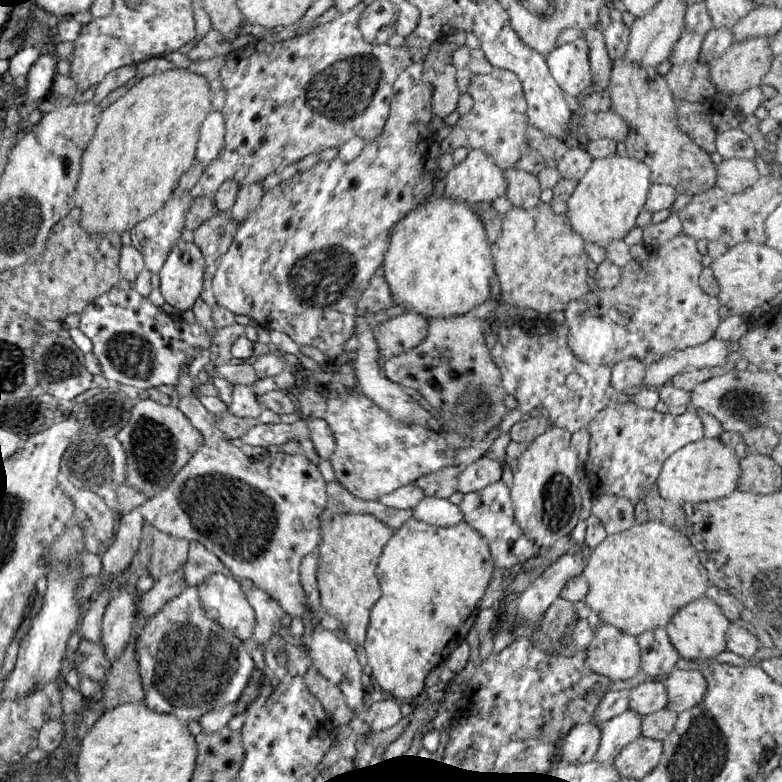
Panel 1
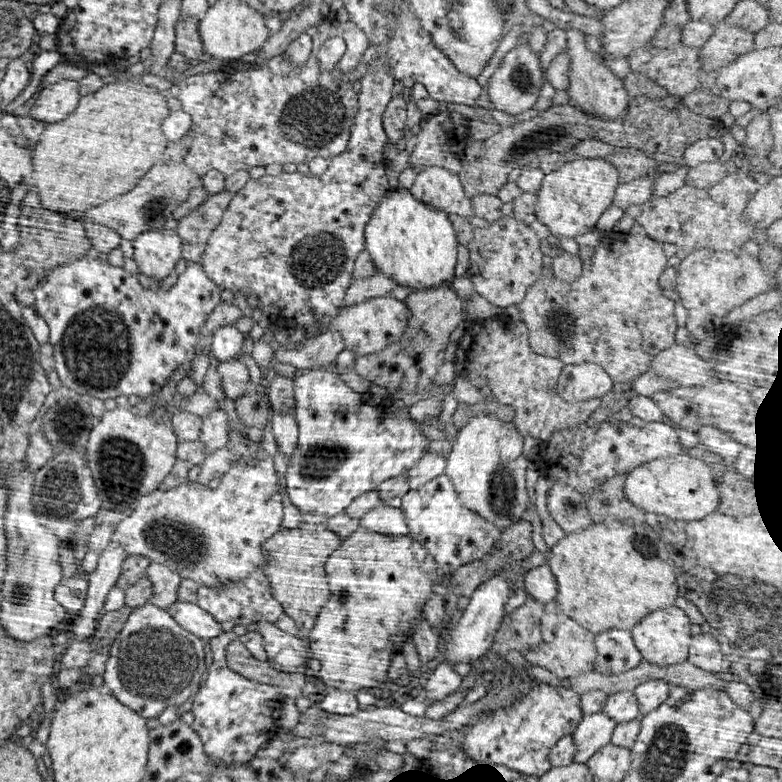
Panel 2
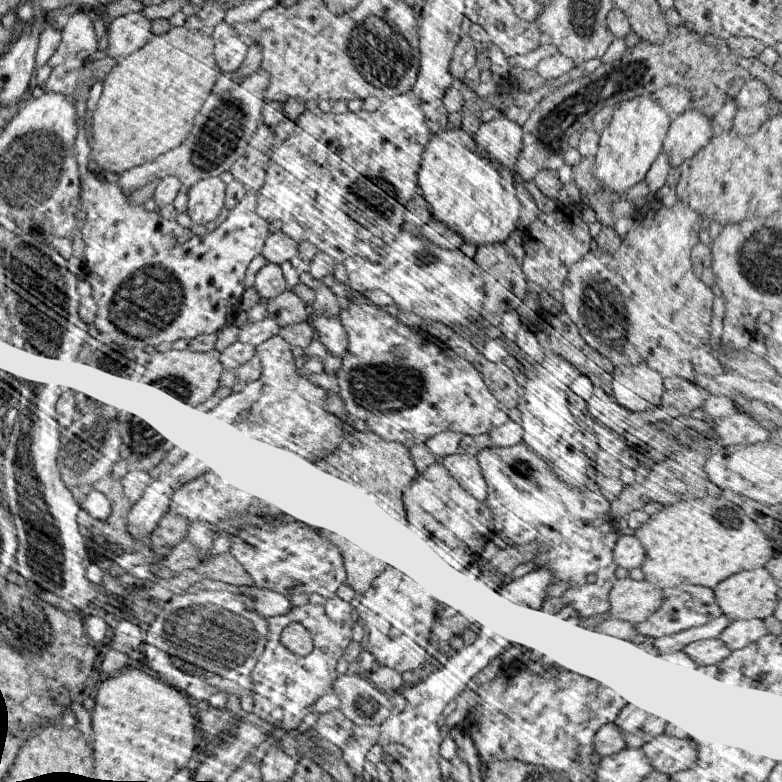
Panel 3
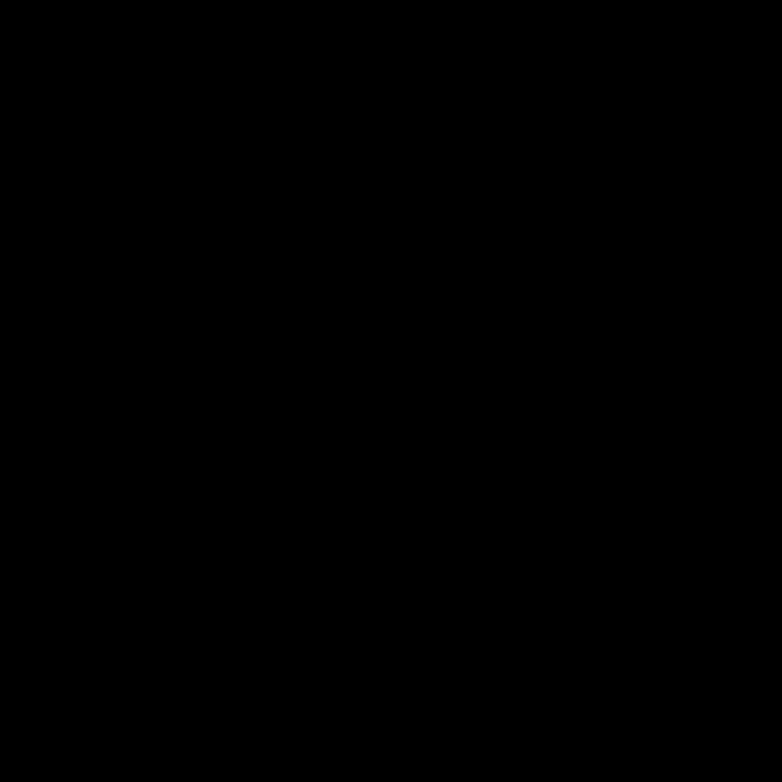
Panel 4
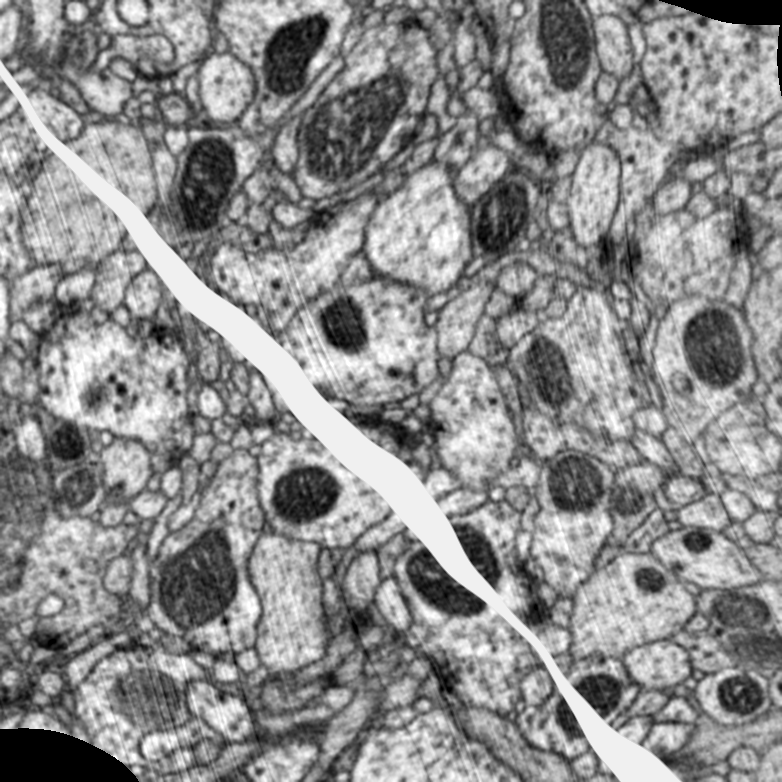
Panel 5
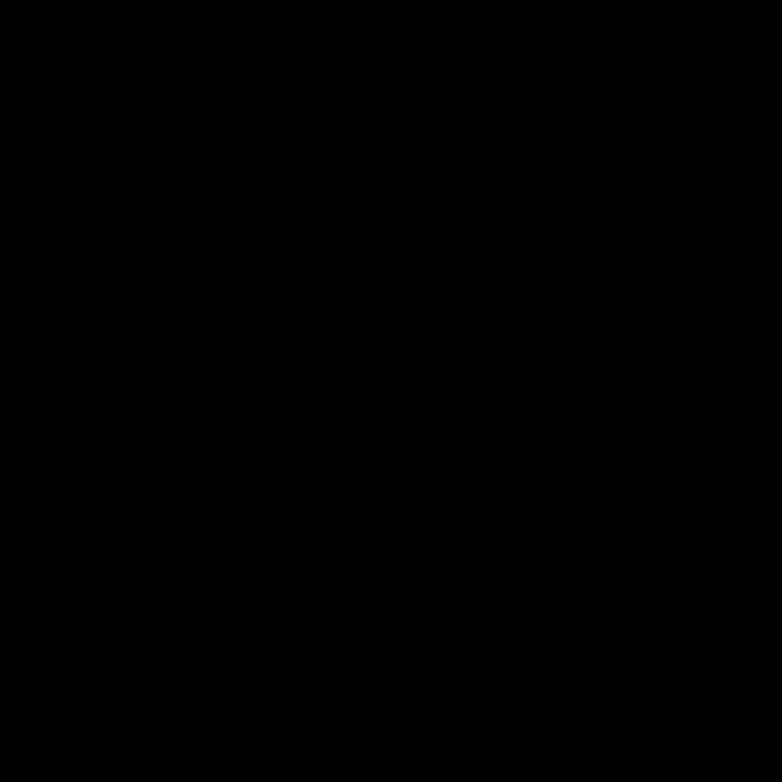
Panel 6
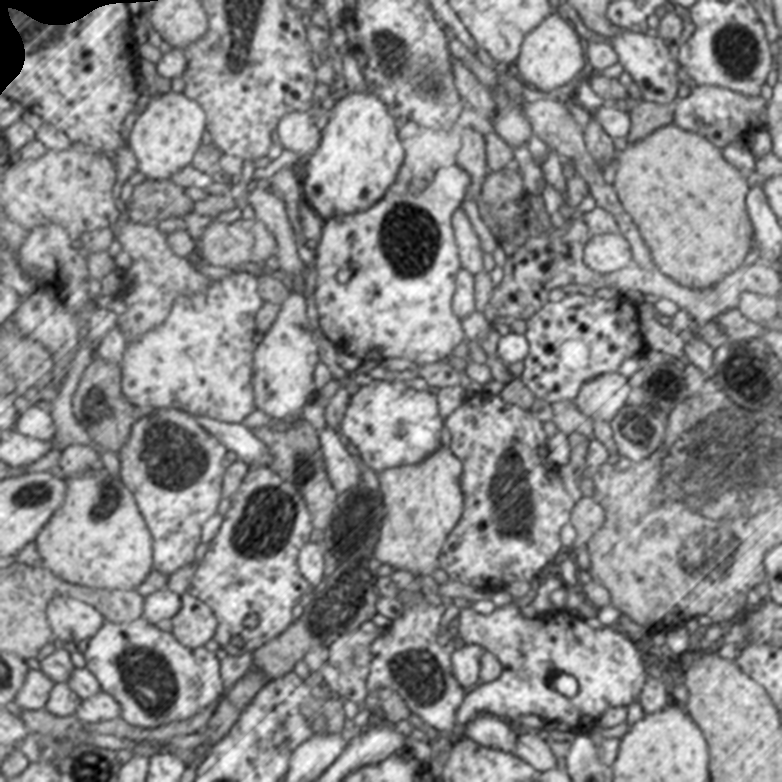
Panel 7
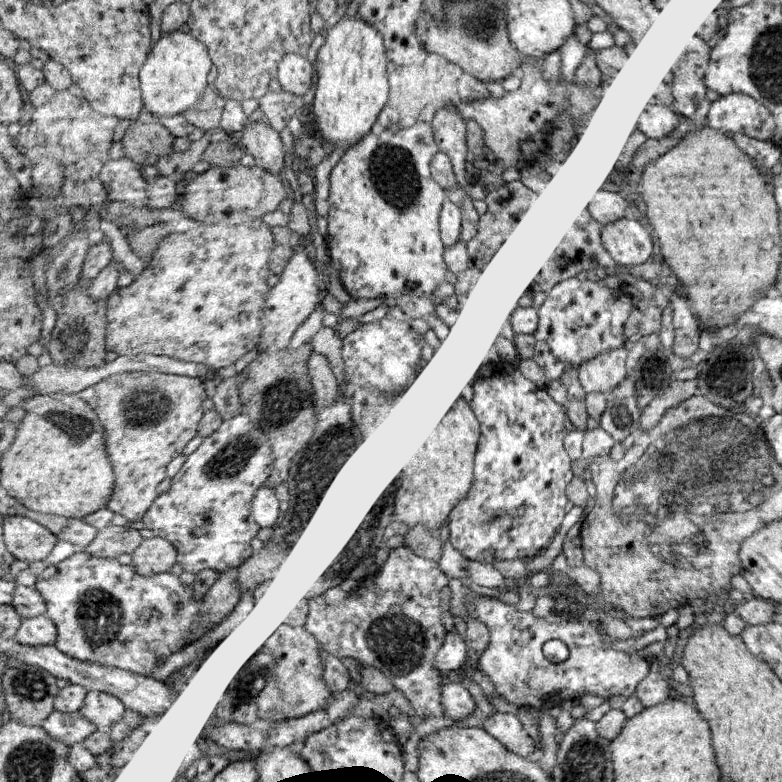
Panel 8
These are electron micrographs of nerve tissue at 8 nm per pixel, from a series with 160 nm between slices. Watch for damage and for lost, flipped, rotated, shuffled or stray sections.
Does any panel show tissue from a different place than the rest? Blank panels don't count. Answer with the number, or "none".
none

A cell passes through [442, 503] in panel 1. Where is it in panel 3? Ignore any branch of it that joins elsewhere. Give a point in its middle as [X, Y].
[465, 469]

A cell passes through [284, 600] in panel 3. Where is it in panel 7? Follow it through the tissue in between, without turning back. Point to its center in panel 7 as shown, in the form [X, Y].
[465, 662]

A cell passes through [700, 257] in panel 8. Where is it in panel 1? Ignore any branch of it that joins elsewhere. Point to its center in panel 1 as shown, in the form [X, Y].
[144, 146]

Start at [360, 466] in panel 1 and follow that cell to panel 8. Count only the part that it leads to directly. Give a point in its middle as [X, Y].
[384, 355]

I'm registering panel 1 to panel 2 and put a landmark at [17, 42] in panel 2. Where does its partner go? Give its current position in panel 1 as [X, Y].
[45, 49]

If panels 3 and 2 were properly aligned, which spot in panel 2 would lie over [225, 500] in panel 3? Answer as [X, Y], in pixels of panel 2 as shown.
[194, 531]

